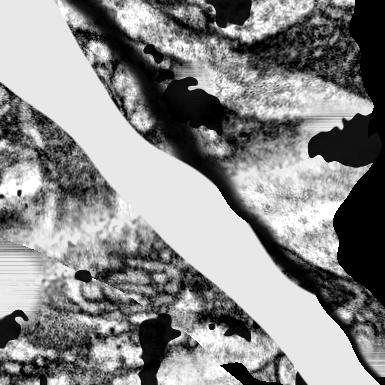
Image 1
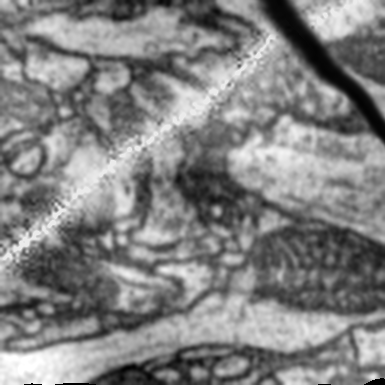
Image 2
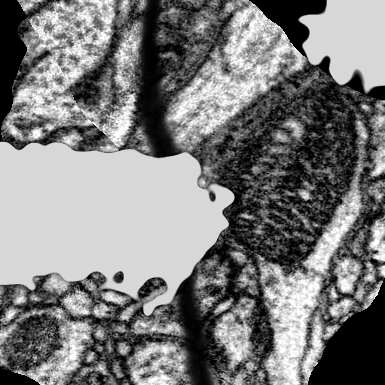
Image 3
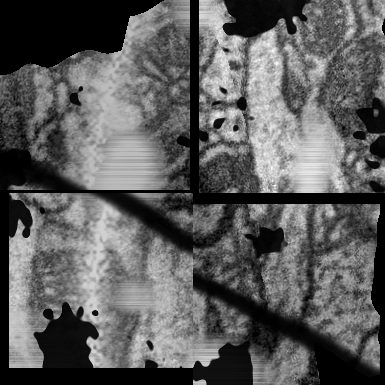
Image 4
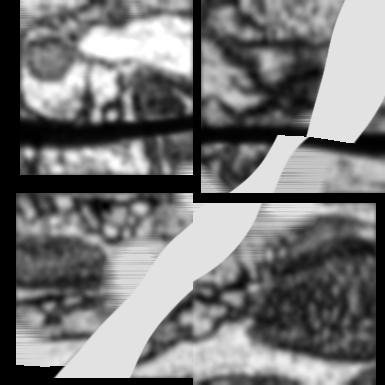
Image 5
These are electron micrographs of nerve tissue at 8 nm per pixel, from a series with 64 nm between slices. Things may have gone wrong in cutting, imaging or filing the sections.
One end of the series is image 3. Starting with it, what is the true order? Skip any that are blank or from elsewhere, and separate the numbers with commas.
3, 5, 4, 2, 1

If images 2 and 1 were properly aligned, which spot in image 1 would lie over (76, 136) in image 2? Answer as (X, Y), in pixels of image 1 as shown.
(8, 156)

